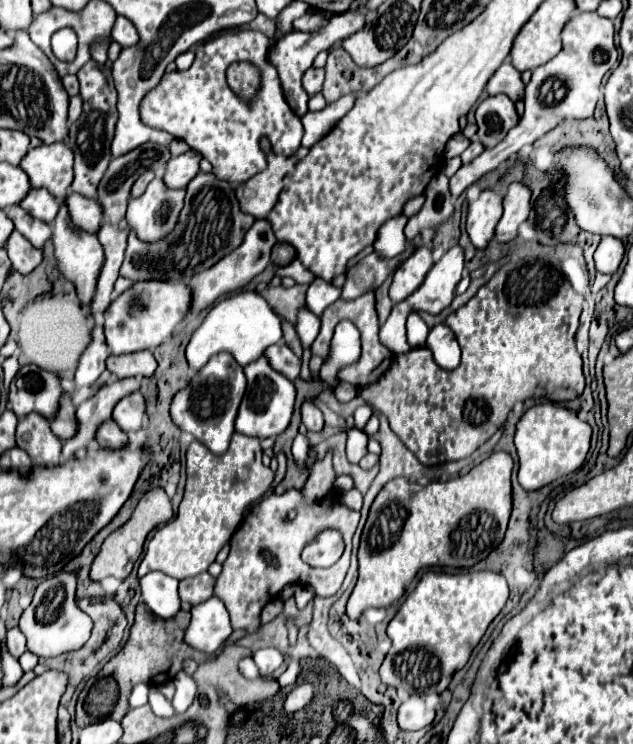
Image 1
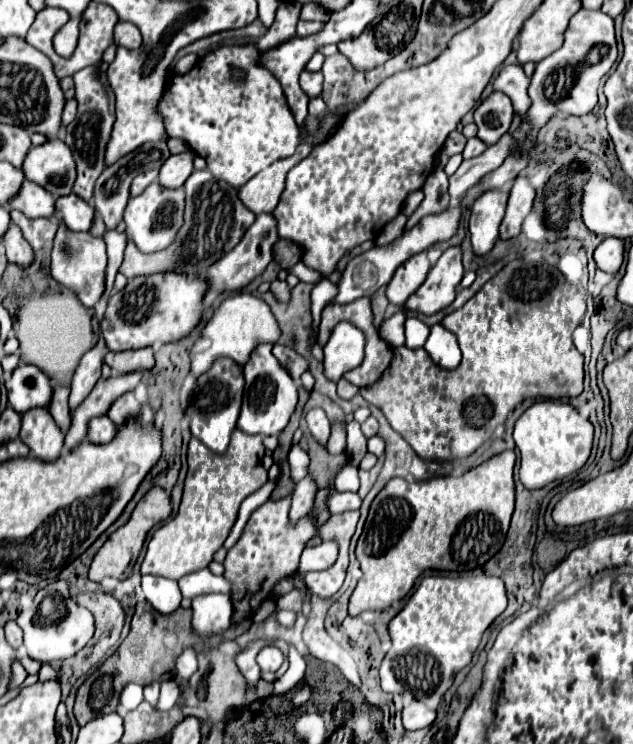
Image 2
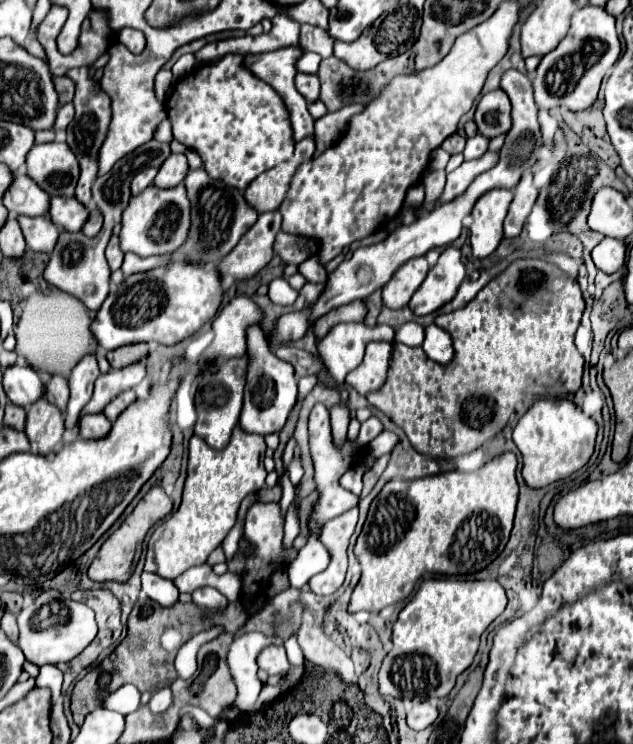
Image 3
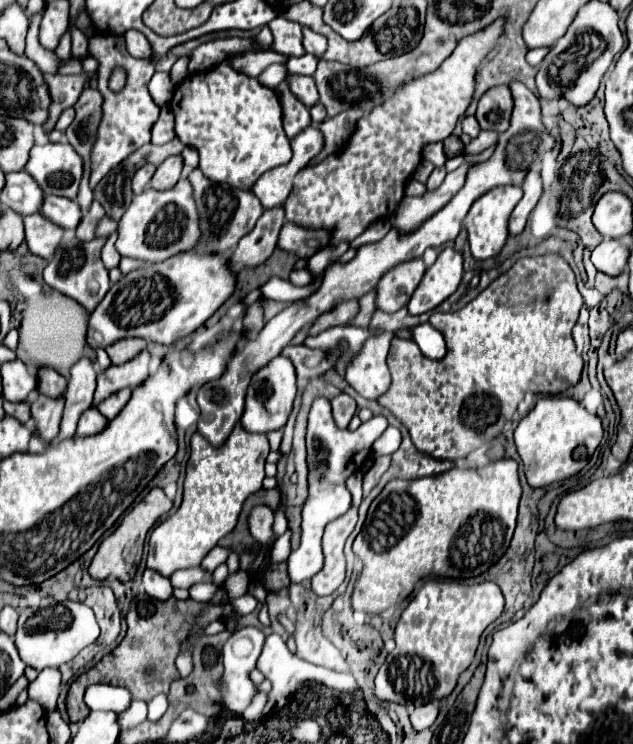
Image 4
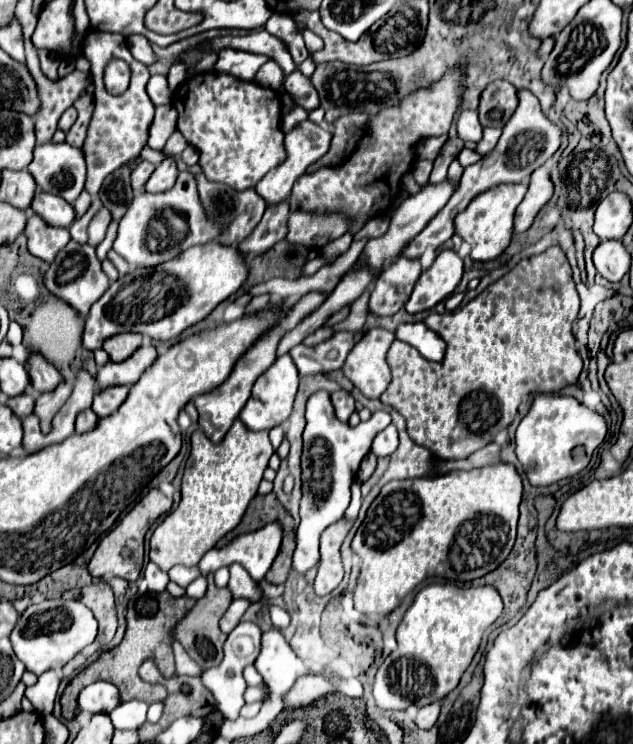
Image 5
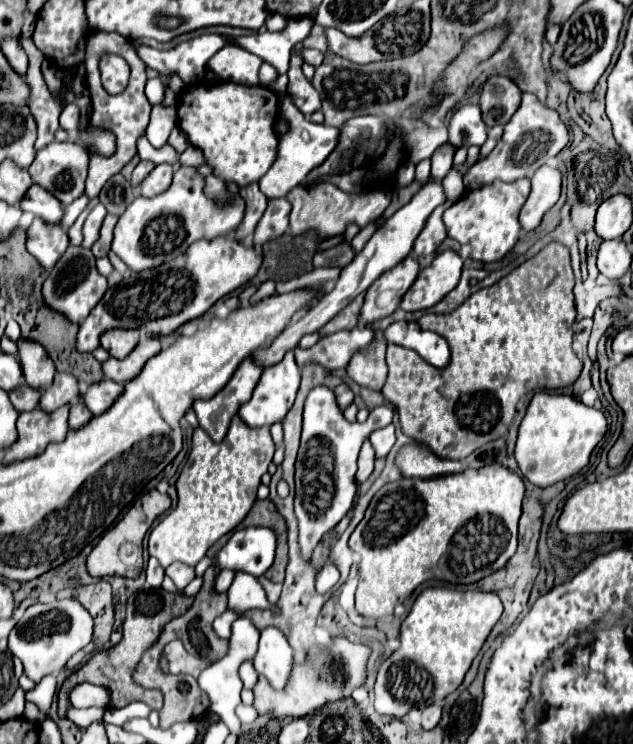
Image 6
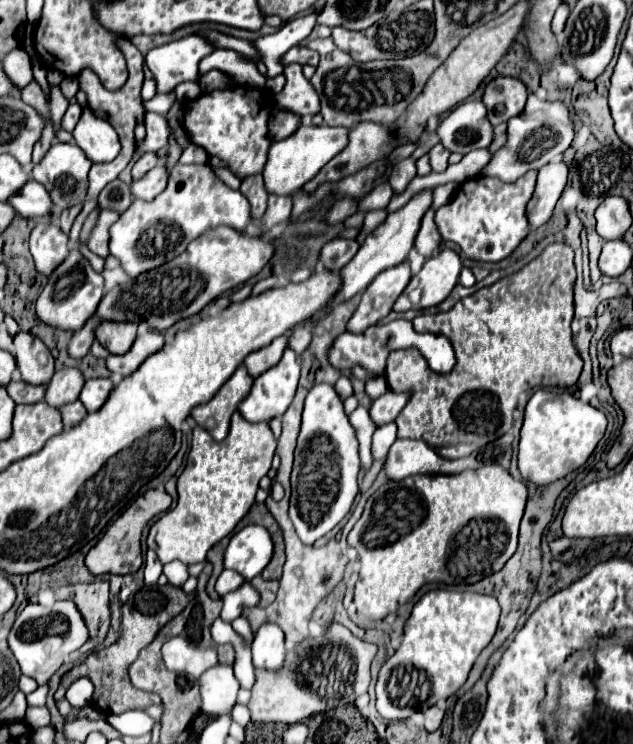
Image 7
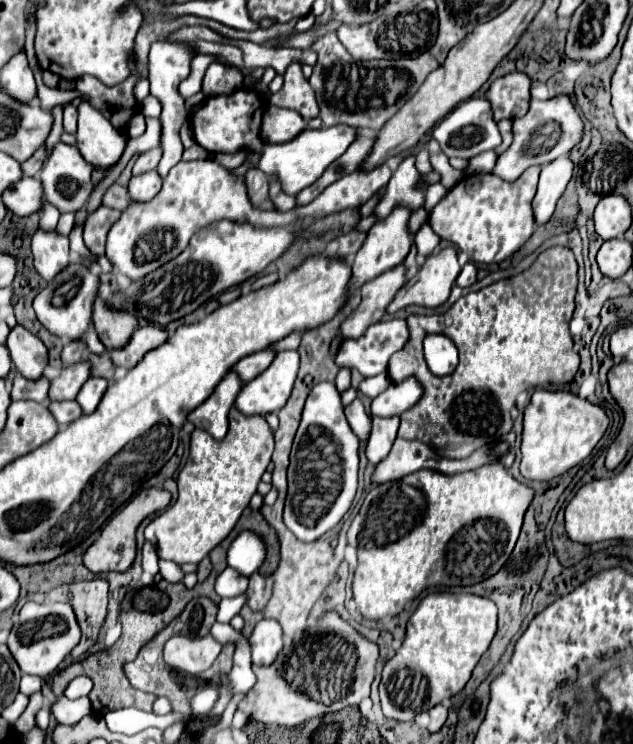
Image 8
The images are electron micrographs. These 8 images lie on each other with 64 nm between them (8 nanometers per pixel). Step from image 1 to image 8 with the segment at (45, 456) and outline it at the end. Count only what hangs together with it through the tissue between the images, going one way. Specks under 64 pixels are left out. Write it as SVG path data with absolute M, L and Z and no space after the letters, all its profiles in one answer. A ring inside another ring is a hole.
M88 360L66 366L60 372L60 376L50 384L50 400L74 400L88 378L90 378Z

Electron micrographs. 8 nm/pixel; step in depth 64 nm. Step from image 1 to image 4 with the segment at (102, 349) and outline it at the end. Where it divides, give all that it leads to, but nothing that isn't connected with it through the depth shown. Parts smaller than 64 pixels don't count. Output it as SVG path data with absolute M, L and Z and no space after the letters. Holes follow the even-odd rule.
M82 358L72 366L72 376L66 388L66 406L60 420L60 434L56 442L72 438L76 434L76 422L84 410L92 406L92 396L96 390L96 370L94 362Z

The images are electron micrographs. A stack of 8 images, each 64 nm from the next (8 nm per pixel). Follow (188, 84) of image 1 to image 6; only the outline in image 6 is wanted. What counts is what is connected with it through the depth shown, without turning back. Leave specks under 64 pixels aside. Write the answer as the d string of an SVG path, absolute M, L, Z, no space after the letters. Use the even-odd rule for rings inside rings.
M234 82L214 84L210 88L204 84L194 84L190 90L186 88L178 96L176 110L178 110L178 126L184 130L190 144L204 152L206 162L214 168L214 174L220 176L222 180L232 180L242 188L250 182L260 180L276 160L278 136L274 132L274 122L278 118L278 96L270 88L244 86Z

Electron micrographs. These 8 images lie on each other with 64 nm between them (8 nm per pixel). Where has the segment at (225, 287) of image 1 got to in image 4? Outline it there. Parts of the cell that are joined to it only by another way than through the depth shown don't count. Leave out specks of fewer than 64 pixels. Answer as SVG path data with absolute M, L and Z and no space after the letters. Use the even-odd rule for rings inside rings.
M270 208L264 210L260 220L256 222L254 230L246 234L240 244L232 252L232 268L244 268L244 266L258 266L266 262L276 248L280 228L284 224L284 208Z

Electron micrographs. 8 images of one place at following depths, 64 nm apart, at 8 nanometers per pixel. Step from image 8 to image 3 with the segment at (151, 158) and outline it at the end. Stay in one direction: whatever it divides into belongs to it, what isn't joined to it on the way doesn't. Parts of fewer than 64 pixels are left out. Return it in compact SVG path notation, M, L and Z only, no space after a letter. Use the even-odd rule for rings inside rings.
M146 168L146 170L138 172L138 174L134 176L134 180L132 180L132 194L136 196L136 194L140 194L146 186L150 186L152 180L154 180L154 176L156 176L156 170L154 170L154 168Z

